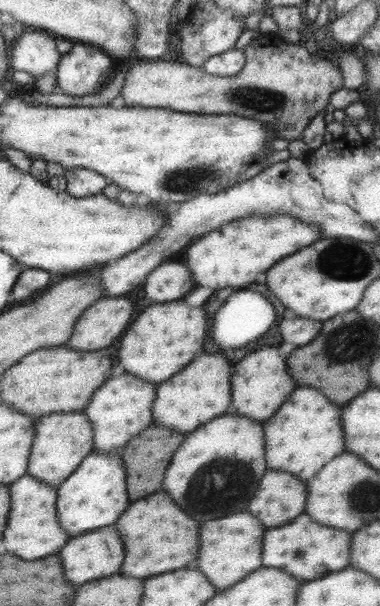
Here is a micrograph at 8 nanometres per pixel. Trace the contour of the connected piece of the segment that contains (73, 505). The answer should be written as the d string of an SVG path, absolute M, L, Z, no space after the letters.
M90 452L82 463L72 472L58 487L58 501L56 502L56 511L58 511L58 521L62 525L62 529L70 535L70 537L78 537L91 531L96 531L103 527L115 525L116 520L124 513L124 510L130 506L131 501L128 495L128 471L124 465L119 452L102 453Z

